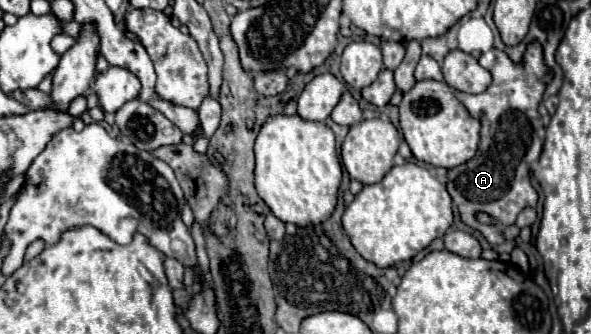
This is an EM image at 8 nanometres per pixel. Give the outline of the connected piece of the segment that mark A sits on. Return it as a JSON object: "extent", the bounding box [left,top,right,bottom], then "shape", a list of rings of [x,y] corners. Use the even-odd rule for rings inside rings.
{"extent":[448,42,552,246],"shape":[[[540,42],[526,46],[522,64],[516,64],[508,58],[506,52],[492,48],[480,56],[480,64],[490,70],[492,84],[482,94],[464,94],[456,92],[460,102],[468,112],[480,120],[480,146],[472,160],[448,170],[448,192],[452,202],[458,206],[460,218],[464,224],[480,230],[484,238],[494,246],[504,242],[504,228],[512,226],[518,212],[526,206],[536,206],[538,194],[530,184],[530,164],[540,156],[542,144],[538,132],[542,126],[538,104],[544,96],[548,82],[552,80],[552,70],[544,64],[544,52]],[[510,122],[532,122],[532,150],[528,142],[526,124]],[[486,212],[494,218],[492,224],[480,224],[476,214]]]}

